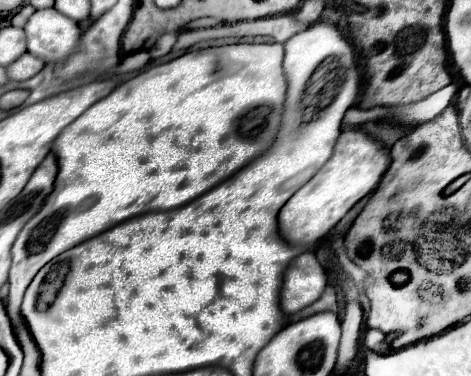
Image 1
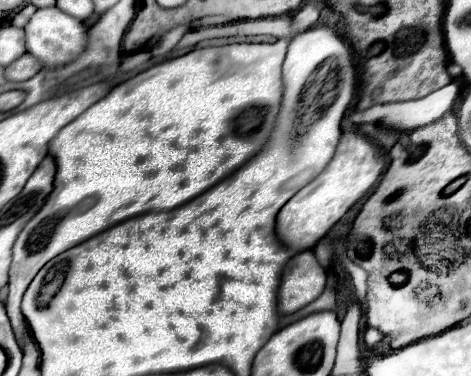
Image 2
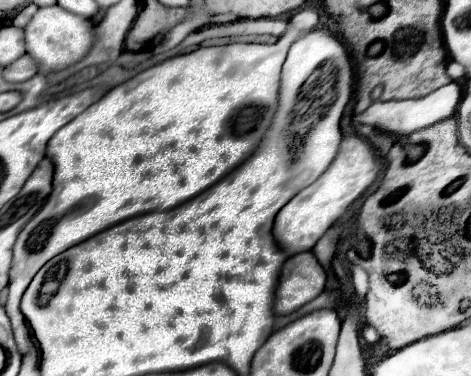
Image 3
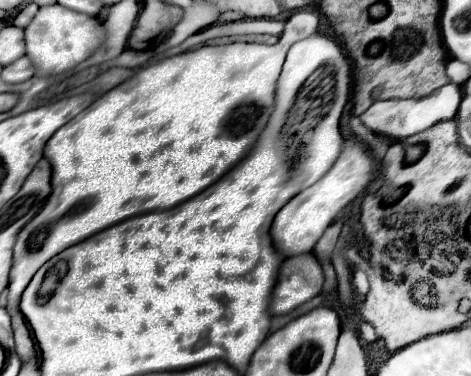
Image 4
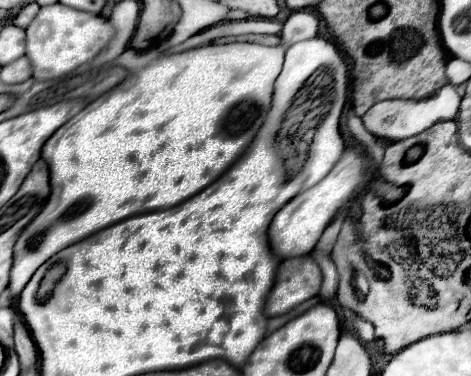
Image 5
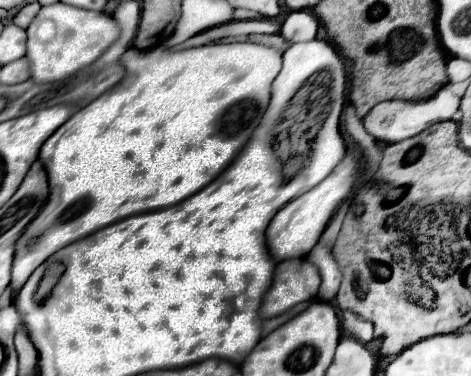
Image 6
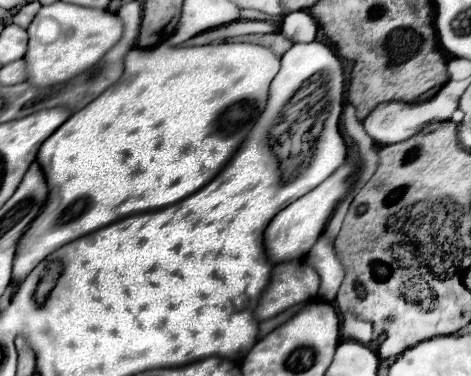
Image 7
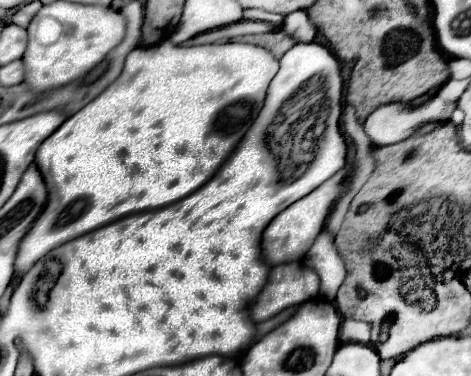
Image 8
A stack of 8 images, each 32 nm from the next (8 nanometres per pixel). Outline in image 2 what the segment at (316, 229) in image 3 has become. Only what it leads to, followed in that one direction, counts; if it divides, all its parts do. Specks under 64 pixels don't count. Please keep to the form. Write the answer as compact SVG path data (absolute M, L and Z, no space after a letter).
M344 132L336 156L330 160L328 168L298 194L294 194L278 212L278 240L292 252L314 248L316 242L346 214L346 210L378 182L386 164L386 154L372 140L358 132Z

